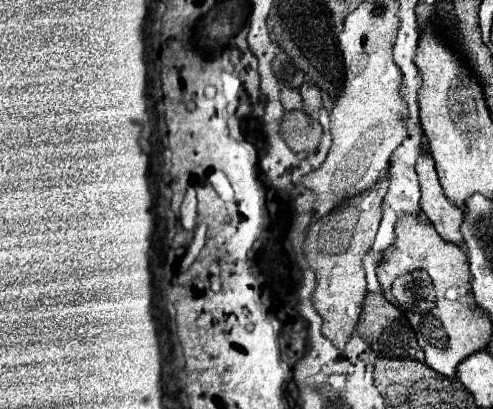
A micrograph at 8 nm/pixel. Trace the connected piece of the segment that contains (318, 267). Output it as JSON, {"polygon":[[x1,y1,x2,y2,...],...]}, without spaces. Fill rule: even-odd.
{"polygon":[[389,175,381,177,367,191,361,191,343,203,339,203,331,213,311,223,305,239,305,255,311,269,317,273,317,289,313,293,315,307,323,317,323,335,343,349,349,335,355,333,357,319,363,309,367,295,367,279,363,257,369,253,381,223,381,205,389,189]]}

